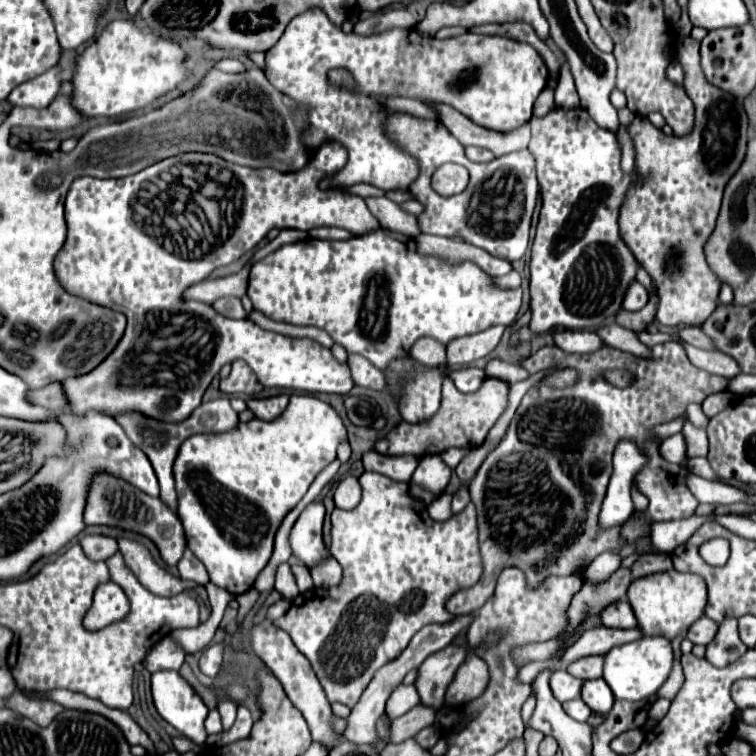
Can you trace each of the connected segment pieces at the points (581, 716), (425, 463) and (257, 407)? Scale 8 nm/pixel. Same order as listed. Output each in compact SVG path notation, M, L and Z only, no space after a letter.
M576 698L572 702L564 702L562 706L564 706L566 714L572 716L574 720L578 720L578 722L586 722L592 716L592 710L588 710L588 706L580 698Z
M426 456L420 460L416 472L412 474L412 482L432 490L432 492L442 492L450 480L452 470L444 464L444 460L440 456Z
M282 394L282 396L274 396L274 398L266 398L266 400L252 398L246 404L254 412L256 418L260 418L260 420L274 420L274 418L278 418L286 410L288 396Z

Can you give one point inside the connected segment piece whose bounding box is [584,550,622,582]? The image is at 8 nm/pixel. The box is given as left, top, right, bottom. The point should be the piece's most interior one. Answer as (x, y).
(602, 566)

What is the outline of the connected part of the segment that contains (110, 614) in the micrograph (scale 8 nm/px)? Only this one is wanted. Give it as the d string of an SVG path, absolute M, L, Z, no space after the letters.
M106 580L98 584L94 592L92 608L84 618L88 630L100 630L116 620L122 620L128 614L128 598L116 582Z

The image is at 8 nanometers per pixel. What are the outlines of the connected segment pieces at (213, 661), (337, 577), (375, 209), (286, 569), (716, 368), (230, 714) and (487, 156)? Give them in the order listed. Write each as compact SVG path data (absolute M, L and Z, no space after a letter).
M212 644L208 646L202 656L200 656L200 670L202 674L214 678L220 670L220 664L222 664L222 652L224 652L224 644Z
M328 556L320 564L312 566L310 574L314 578L316 588L334 588L342 582L342 566L332 556Z
M386 196L369 197L365 199L370 212L378 218L382 228L388 228L392 232L404 234L404 236L412 236L416 238L420 234L420 226L418 226L418 216L402 210L396 202L388 200Z
M284 562L278 566L276 570L276 584L274 588L286 598L286 600L293 600L297 596L297 584L292 574L291 567Z
M680 342L686 348L686 354L690 358L690 362L694 366L700 366L700 370L706 370L708 374L716 374L716 376L724 376L724 378L734 378L738 376L742 370L738 366L738 362L734 358L730 358L724 352L710 352L710 350L700 350L694 348L686 342Z
M224 700L218 704L218 712L222 716L222 724L224 724L224 730L228 730L232 724L234 724L234 718L236 718L236 710L238 706L230 700Z
M472 146L466 148L466 156L468 156L472 162L490 162L490 160L494 158L492 152L488 152L488 150L484 150L484 148L472 148Z

